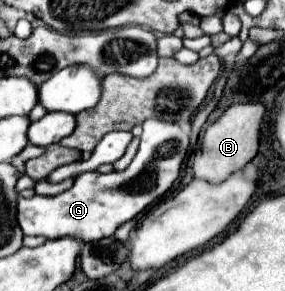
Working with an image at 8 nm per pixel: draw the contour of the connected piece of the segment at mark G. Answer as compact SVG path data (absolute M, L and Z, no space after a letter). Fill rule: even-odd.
M147 119L143 123L139 151L125 171L89 171L77 175L73 187L59 195L35 195L31 199L19 197L17 217L23 233L41 235L45 239L75 237L83 243L111 237L121 223L133 219L147 205L163 197L175 183L189 147L189 131L191 127L187 121Z

